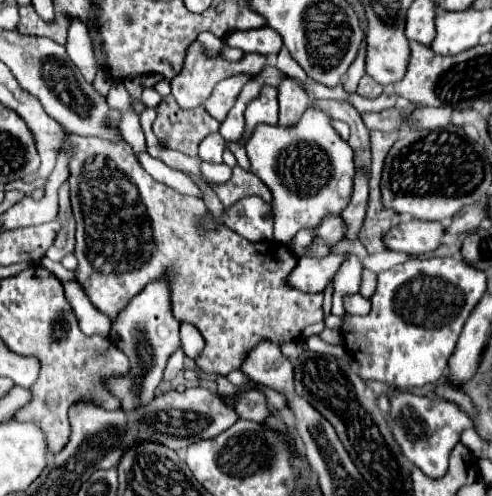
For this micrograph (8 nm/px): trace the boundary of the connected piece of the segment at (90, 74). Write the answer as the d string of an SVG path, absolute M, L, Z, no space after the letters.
M75 19L69 25L69 39L67 39L65 47L67 47L71 61L79 67L83 77L91 83L95 79L95 73L97 73L97 59L93 55L91 37L87 33L87 27L81 21Z

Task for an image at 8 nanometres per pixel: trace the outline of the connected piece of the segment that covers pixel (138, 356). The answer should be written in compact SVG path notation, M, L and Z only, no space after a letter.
M155 281L147 285L129 305L119 313L117 321L111 327L113 343L129 357L131 373L121 379L111 379L107 383L109 391L121 399L123 409L131 411L143 403L149 403L155 397L155 389L163 379L163 371L171 353L179 347L179 327L181 323L171 313L169 285L163 281Z

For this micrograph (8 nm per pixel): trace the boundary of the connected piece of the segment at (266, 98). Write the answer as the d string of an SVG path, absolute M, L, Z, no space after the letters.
M263 87L263 91L259 93L259 97L255 97L245 111L245 121L247 121L247 131L241 137L241 141L245 143L251 137L251 131L259 125L259 123L267 123L267 125L277 125L277 113L279 113L279 105L277 105L277 89L275 87Z

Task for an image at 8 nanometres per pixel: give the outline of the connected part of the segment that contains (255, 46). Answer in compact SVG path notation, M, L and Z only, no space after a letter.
M259 27L259 29L249 29L249 31L233 31L231 35L225 37L225 45L229 47L239 47L245 53L279 53L283 47L283 41L279 33L271 27Z

